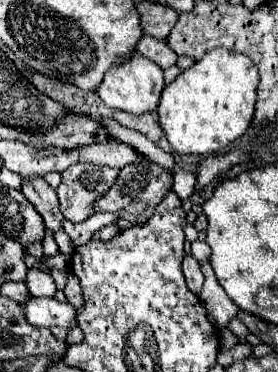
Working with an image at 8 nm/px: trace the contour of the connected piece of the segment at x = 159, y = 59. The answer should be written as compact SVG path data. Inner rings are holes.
M144 35L142 43L138 43L138 53L158 63L162 69L176 65L176 53L168 47L166 41L152 39L152 35Z

